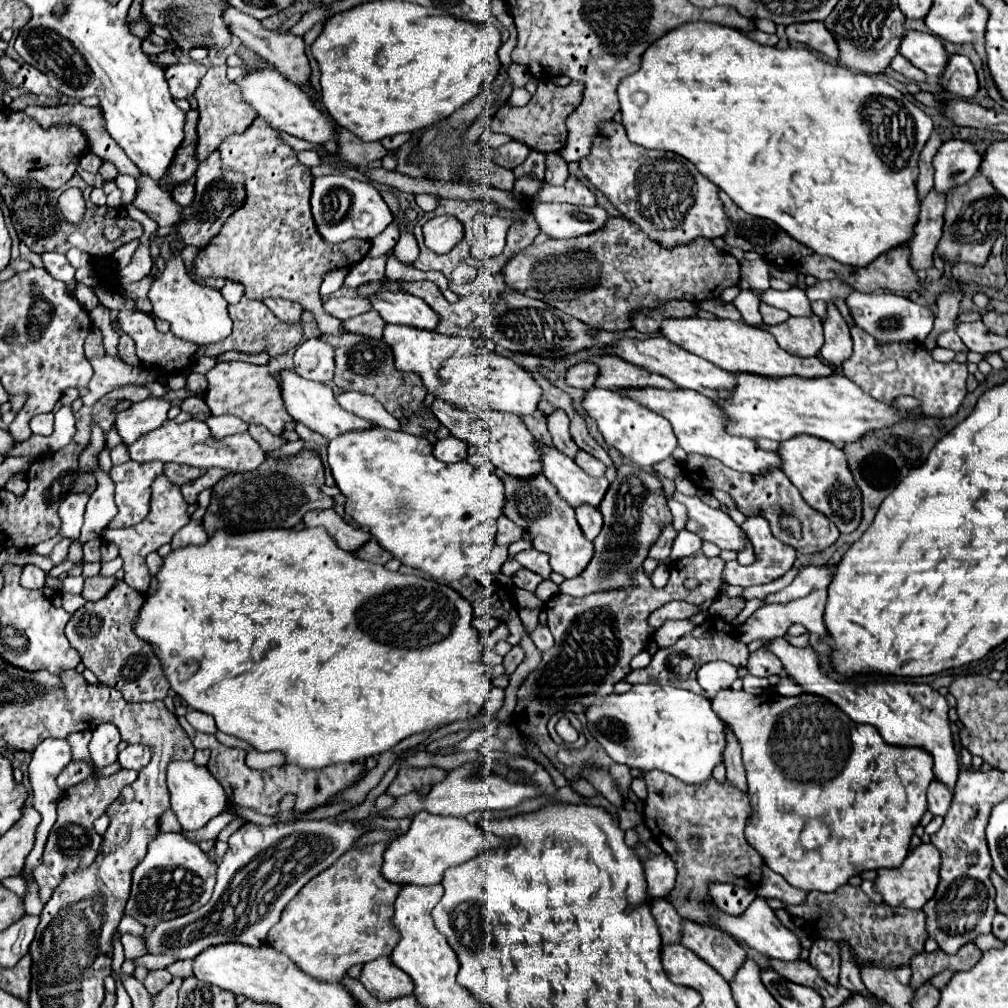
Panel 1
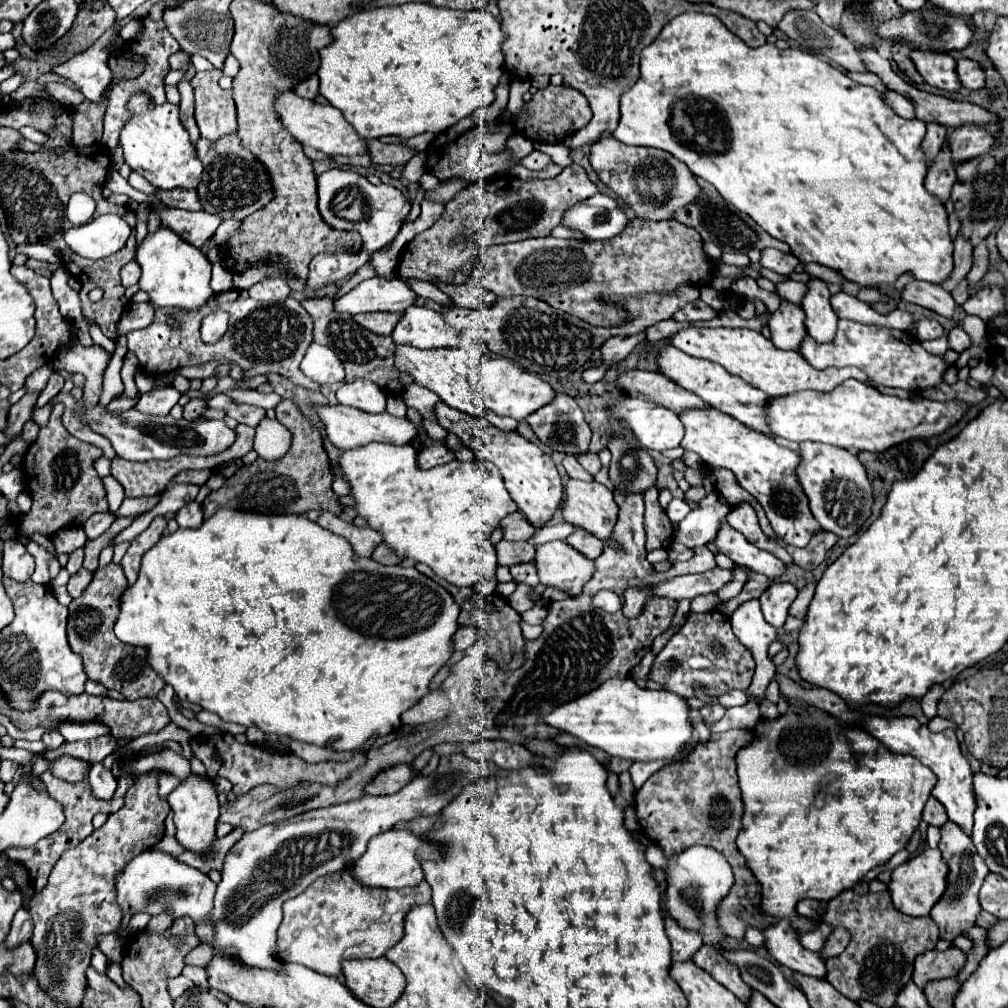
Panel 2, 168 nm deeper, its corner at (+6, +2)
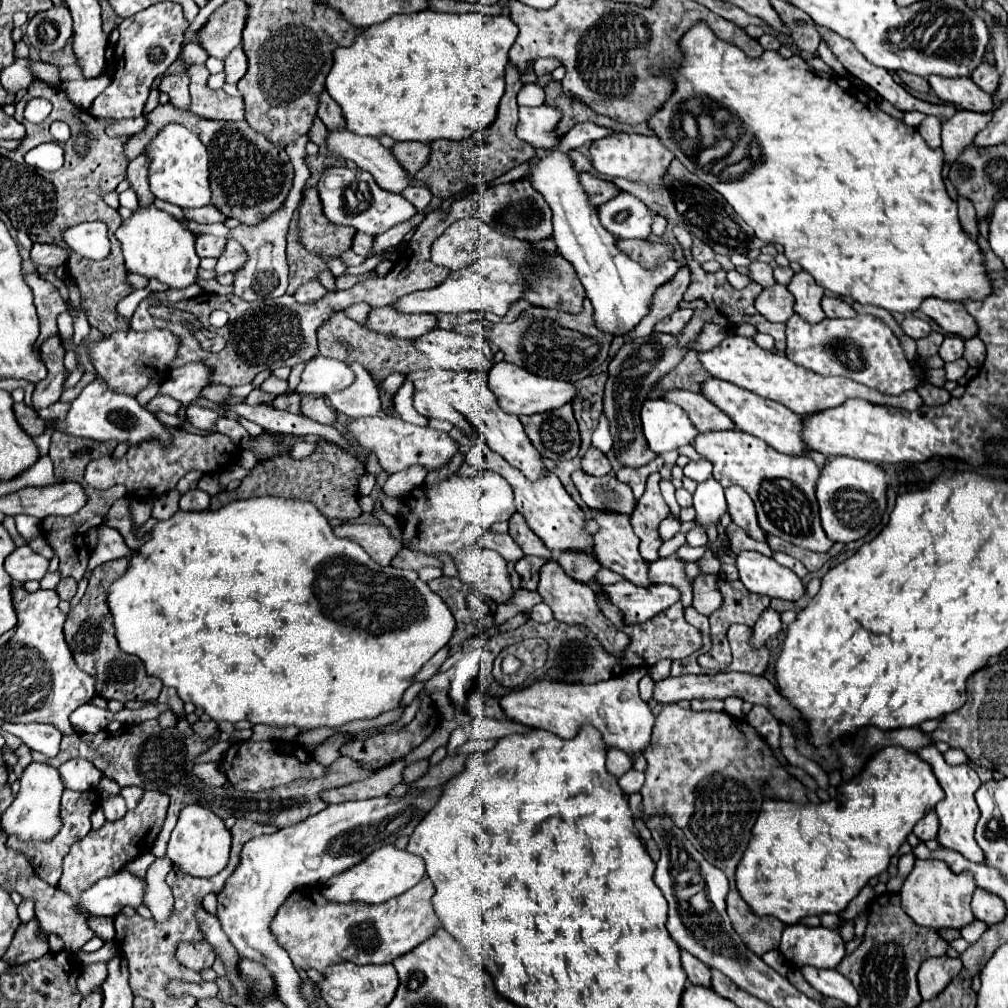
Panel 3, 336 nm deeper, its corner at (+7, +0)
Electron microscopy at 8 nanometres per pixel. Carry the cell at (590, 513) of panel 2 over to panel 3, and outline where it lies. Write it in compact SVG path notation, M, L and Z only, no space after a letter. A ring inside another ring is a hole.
M591 511L593 519L599 523L599 533L595 533L595 551L597 559L603 567L619 573L627 581L639 587L647 587L649 581L649 563L639 555L639 537L633 533L629 525L629 517L621 513L611 513L611 511Z

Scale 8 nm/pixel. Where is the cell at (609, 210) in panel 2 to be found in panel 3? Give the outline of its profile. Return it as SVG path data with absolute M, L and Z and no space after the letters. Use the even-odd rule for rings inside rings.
M625 191L599 207L603 227L617 239L647 239L651 235L655 215L657 211Z

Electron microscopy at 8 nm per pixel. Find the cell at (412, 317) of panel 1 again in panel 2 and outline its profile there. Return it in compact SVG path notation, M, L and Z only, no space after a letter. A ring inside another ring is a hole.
M410 305L402 313L398 325L394 327L392 339L394 343L414 345L418 349L458 345L458 335L450 325L444 323L442 315L438 311L418 305Z

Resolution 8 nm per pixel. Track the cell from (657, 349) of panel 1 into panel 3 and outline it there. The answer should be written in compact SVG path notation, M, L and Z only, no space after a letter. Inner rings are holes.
M713 377L709 379L709 383L705 383L705 391L701 393L707 395L707 399L713 399L713 403L717 403L721 411L725 411L735 421L739 431L763 439L767 445L771 445L779 453L807 455L807 445L801 437L803 419L795 415L793 411L789 411L787 407L783 407L781 403L753 395L751 391L745 391L741 387L733 387L733 383L721 383L721 379L713 379Z

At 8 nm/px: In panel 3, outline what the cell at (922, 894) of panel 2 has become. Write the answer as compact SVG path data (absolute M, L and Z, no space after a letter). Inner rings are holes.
M925 859L925 861L915 863L915 869L905 879L899 895L905 907L905 913L917 925L939 931L939 929L963 929L975 921L975 915L969 905L975 889L977 885L971 871L953 873L945 861Z

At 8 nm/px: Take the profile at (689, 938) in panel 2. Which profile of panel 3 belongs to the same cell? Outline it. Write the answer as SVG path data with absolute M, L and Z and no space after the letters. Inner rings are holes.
M681 951L681 963L683 963L683 969L685 969L687 977L689 977L689 983L711 987L711 969L705 967L705 963L697 961L687 951Z

